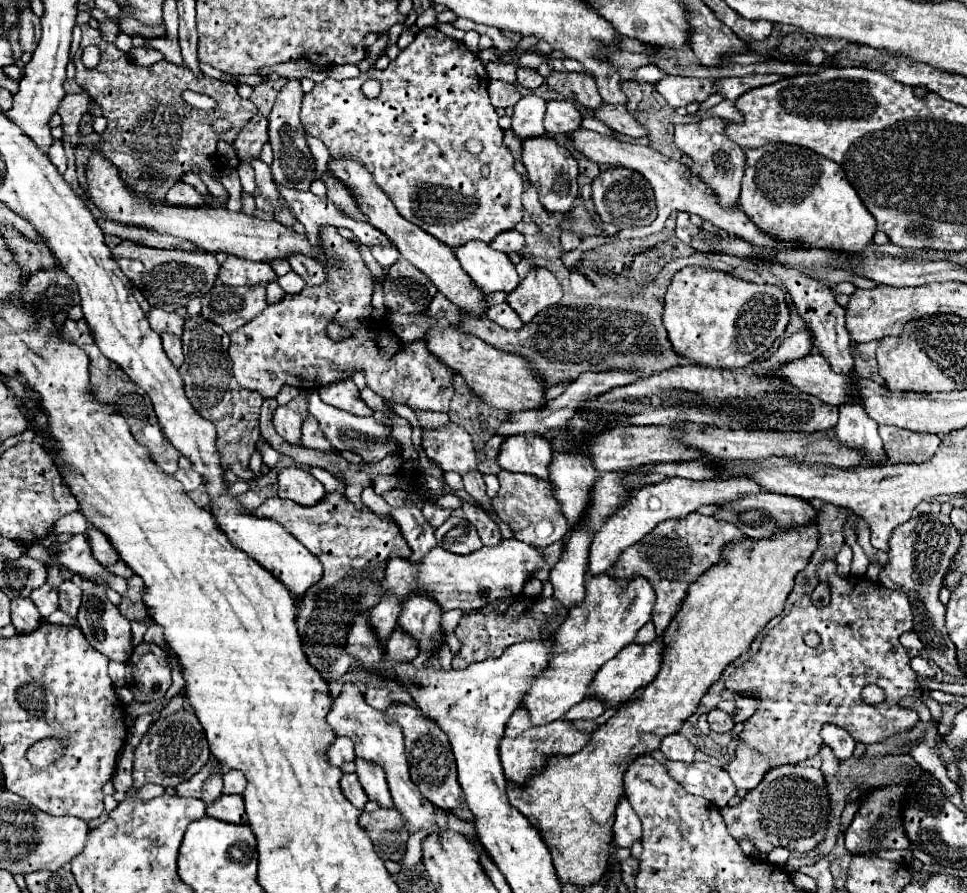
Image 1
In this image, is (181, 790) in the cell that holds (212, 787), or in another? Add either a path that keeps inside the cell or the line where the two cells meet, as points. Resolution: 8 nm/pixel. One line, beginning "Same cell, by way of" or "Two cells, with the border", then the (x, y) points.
Two cells, with the border (202, 799), (202, 787), (205, 783), (205, 780), (208, 780), (208, 777), (212, 775), (213, 772), (218, 771), (218, 769), (220, 768)

